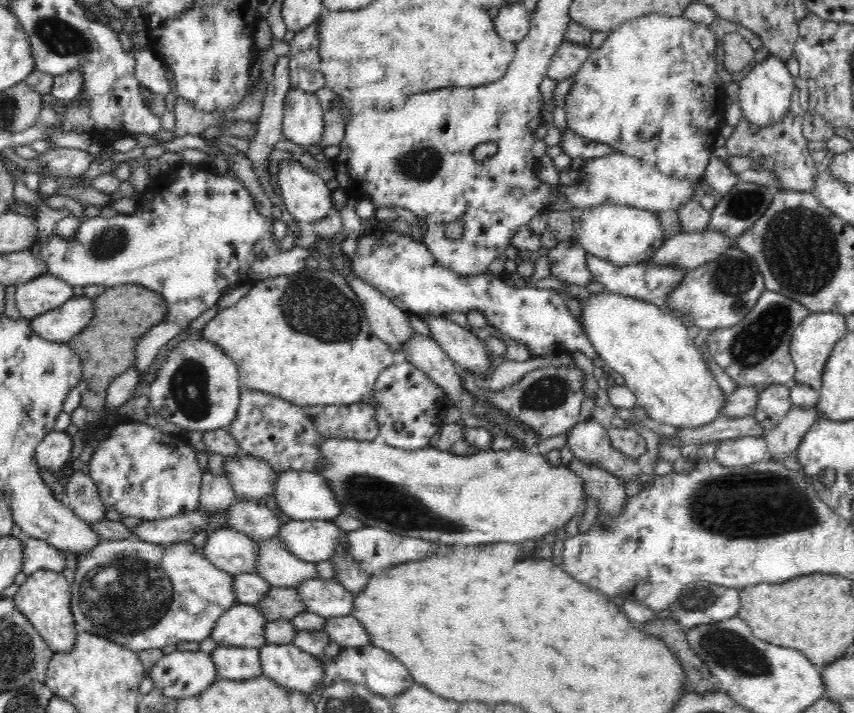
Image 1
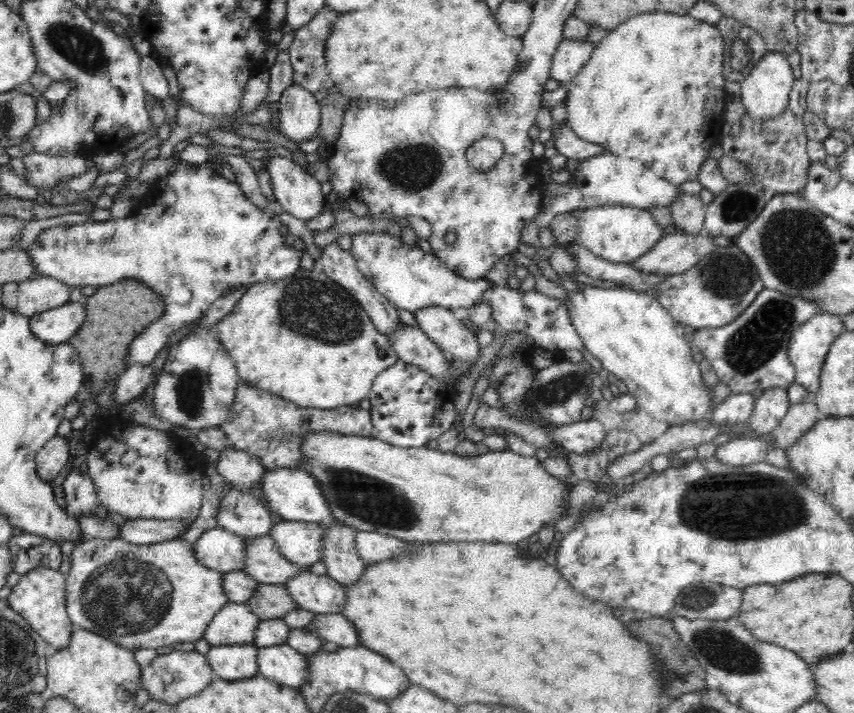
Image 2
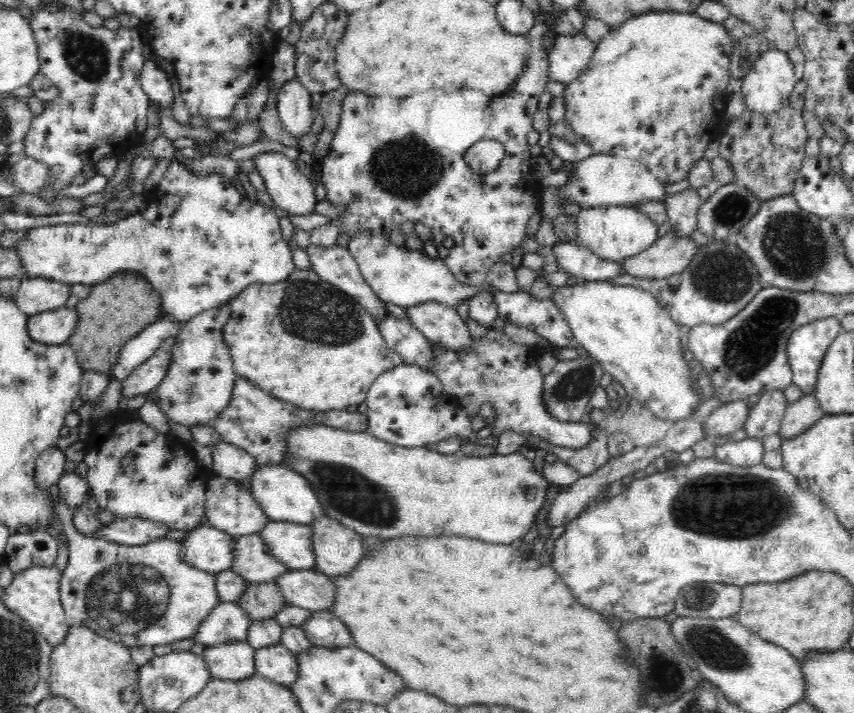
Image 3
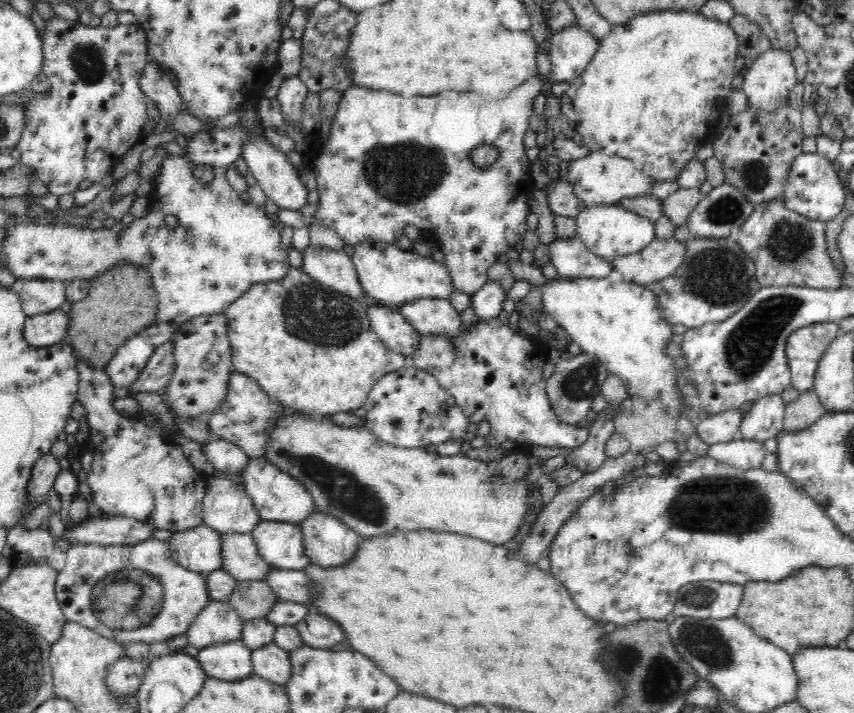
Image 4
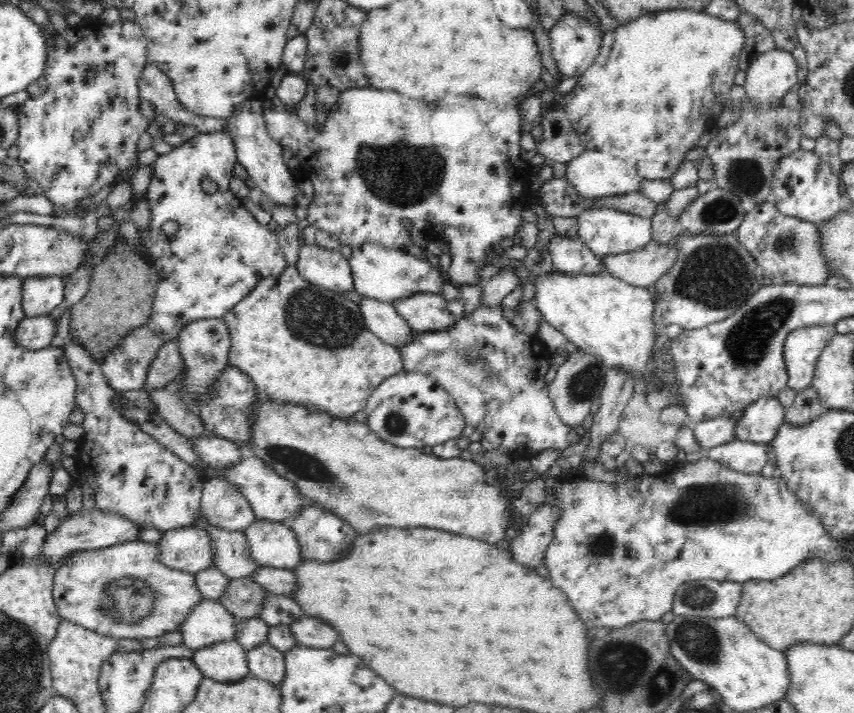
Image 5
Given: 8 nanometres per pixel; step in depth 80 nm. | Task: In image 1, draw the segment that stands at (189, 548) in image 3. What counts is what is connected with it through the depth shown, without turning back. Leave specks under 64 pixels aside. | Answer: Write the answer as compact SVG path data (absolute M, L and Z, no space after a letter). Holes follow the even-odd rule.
M218 529L208 534L200 552L224 572L232 575L256 573L257 541L234 529Z

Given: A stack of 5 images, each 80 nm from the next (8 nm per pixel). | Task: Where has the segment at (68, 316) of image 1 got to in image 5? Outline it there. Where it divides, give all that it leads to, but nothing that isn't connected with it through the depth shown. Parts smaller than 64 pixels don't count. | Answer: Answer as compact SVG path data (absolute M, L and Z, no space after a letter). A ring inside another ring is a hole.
M46 314L24 317L15 330L13 341L25 350L51 348L51 340L57 330L58 321L53 321Z

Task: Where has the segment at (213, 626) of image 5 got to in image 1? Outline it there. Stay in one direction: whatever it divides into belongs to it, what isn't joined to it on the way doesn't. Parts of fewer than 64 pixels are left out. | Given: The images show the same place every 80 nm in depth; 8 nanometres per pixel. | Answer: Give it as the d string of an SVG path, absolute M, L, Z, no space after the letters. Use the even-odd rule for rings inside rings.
M236 603L219 616L210 638L217 646L237 646L259 649L266 643L263 630L269 621L254 606Z

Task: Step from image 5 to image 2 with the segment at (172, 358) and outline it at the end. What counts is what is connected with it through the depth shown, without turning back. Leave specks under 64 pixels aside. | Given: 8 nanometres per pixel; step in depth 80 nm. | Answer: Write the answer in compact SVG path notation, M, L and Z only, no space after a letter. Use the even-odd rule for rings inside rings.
M135 364L127 367L116 380L113 396L117 400L117 406L130 403L142 395L148 384L153 383L154 376L156 373L150 364Z

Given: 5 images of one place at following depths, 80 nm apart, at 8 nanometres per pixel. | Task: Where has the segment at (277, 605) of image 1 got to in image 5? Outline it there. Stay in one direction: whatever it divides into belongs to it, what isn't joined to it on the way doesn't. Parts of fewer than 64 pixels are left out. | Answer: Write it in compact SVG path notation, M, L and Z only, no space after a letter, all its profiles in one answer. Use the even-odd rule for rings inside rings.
M251 577L230 579L227 589L216 599L237 619L256 617L260 612L266 589L256 584Z

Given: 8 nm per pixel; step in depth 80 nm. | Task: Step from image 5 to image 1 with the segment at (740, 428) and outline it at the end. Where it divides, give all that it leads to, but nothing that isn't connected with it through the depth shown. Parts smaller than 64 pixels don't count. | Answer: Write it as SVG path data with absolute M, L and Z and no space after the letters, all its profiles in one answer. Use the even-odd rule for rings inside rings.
M769 385L759 394L753 417L766 431L775 428L793 408L790 398L791 388L785 385Z

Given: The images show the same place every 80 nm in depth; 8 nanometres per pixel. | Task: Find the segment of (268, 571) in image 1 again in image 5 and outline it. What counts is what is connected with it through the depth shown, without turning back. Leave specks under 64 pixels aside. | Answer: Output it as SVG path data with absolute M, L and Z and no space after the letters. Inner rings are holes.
M198 517L194 526L207 530L211 538L213 566L230 579L250 577L262 567L252 560L244 531L231 531L212 526L203 517Z

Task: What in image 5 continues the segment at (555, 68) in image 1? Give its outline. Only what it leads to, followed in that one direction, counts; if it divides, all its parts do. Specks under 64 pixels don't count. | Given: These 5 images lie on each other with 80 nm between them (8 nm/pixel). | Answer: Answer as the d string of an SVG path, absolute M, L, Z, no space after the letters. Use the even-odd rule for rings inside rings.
M572 11L567 13L548 31L552 57L562 78L584 74L594 64L603 38L598 25Z

